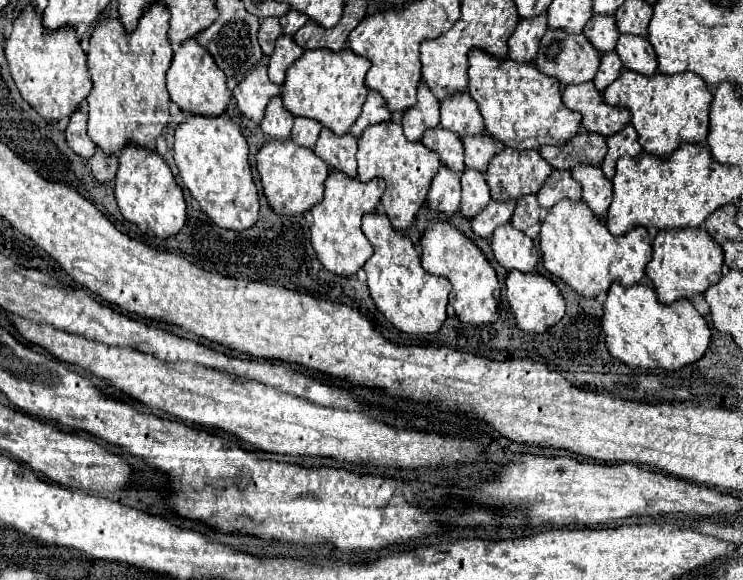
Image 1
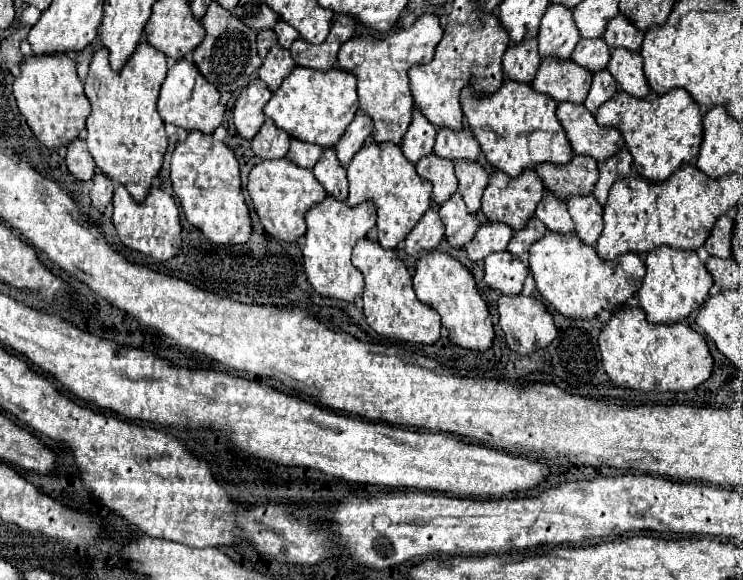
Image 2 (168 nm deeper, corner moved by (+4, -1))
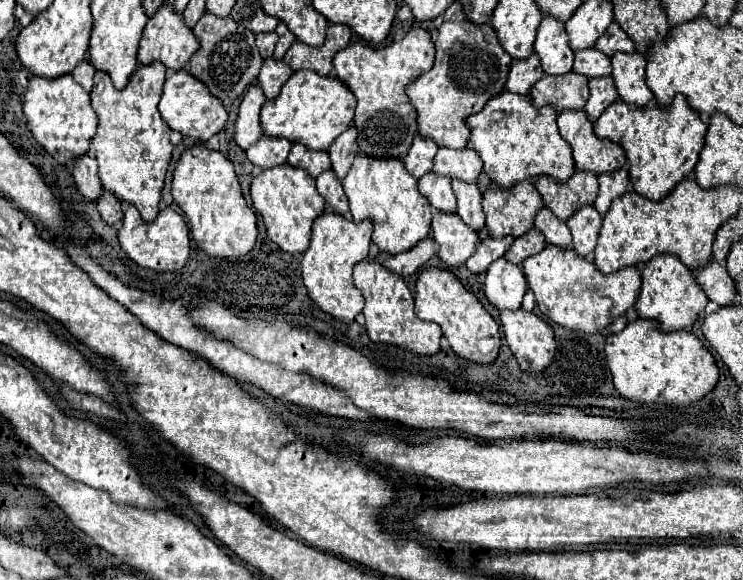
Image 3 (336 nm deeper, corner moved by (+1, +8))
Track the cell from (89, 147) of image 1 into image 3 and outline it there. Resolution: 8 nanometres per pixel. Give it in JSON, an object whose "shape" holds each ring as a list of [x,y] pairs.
{"shape":[[[93,156],[79,158],[73,166],[73,178],[77,190],[89,200],[95,202],[101,196],[101,182],[97,182],[97,160]]]}

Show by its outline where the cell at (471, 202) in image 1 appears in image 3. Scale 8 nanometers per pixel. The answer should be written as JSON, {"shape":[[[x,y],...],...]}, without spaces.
{"shape":[[[433,214],[431,234],[437,248],[437,256],[447,268],[459,268],[475,252],[477,234],[469,230],[457,214]]]}

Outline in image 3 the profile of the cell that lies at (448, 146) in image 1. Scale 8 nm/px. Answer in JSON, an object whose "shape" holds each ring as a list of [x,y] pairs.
{"shape":[[[429,172],[429,174],[425,174],[425,178],[421,178],[419,190],[429,200],[429,204],[433,208],[437,208],[439,212],[445,212],[445,214],[457,212],[451,182],[445,182],[445,178],[437,178],[437,174]]]}

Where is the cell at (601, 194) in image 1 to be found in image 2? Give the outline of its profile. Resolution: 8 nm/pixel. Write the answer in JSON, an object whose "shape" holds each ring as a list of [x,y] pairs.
{"shape":[[[572,195],[568,201],[568,211],[574,221],[574,231],[580,239],[584,239],[590,245],[596,245],[600,231],[604,227],[602,221],[602,205],[596,201],[596,197],[590,195]]]}

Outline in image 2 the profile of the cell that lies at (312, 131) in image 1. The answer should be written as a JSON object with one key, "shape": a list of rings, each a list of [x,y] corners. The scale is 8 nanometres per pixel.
{"shape":[[[292,137],[286,157],[290,157],[290,161],[294,161],[300,167],[312,169],[314,163],[320,159],[322,151],[324,151],[324,147],[318,147],[318,145],[312,145],[312,143],[302,143],[300,139]]]}

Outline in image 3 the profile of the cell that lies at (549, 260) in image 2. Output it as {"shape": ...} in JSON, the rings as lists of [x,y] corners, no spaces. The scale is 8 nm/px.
{"shape":[[[545,246],[541,254],[523,262],[523,274],[543,316],[567,330],[581,330],[585,334],[597,334],[615,318],[625,314],[627,308],[635,304],[641,288],[641,274],[637,266],[633,266],[633,270],[621,270],[605,276],[587,258],[577,258],[571,248],[553,250],[553,246]]]}

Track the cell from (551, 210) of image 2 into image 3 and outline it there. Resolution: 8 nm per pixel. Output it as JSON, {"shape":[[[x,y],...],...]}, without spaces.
{"shape":[[[541,208],[541,212],[535,218],[535,228],[545,236],[545,244],[557,246],[561,250],[567,250],[571,246],[571,234],[565,222],[557,222],[549,210]]]}

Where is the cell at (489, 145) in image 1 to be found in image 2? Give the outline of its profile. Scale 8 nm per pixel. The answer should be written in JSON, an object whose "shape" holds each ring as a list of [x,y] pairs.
{"shape":[[[462,159],[456,163],[456,177],[458,177],[458,189],[462,191],[462,197],[470,213],[480,211],[480,197],[488,183],[486,169],[478,161]]]}

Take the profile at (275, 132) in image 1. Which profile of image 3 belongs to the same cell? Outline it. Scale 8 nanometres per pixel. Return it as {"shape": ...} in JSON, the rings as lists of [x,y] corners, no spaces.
{"shape":[[[261,138],[255,146],[247,150],[247,160],[263,170],[275,168],[287,162],[287,154],[291,150],[291,142],[285,138]]]}

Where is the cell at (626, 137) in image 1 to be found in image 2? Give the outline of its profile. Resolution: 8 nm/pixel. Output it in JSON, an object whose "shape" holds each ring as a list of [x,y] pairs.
{"shape":[[[622,149],[622,151],[618,151],[618,155],[612,155],[610,159],[598,163],[598,171],[600,171],[600,179],[594,187],[594,197],[604,205],[612,183],[618,177],[626,177],[626,175],[632,173],[632,155],[630,155],[630,151]]]}

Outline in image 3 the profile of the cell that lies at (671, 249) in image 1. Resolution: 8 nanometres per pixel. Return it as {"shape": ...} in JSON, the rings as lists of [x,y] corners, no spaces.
{"shape":[[[661,254],[661,258],[653,258],[649,266],[643,266],[641,278],[643,278],[643,286],[641,286],[641,294],[637,298],[635,310],[639,318],[655,320],[663,332],[689,328],[709,302],[705,294],[701,294],[701,288],[697,286],[691,272],[685,270],[685,266],[677,262],[677,258],[669,258],[669,254],[667,256]]]}

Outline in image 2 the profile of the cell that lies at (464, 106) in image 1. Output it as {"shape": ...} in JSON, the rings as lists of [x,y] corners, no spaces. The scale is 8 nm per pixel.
{"shape":[[[464,125],[462,129],[446,129],[442,127],[436,135],[434,153],[448,157],[452,161],[458,159],[478,159],[480,143],[474,137],[474,131]]]}

